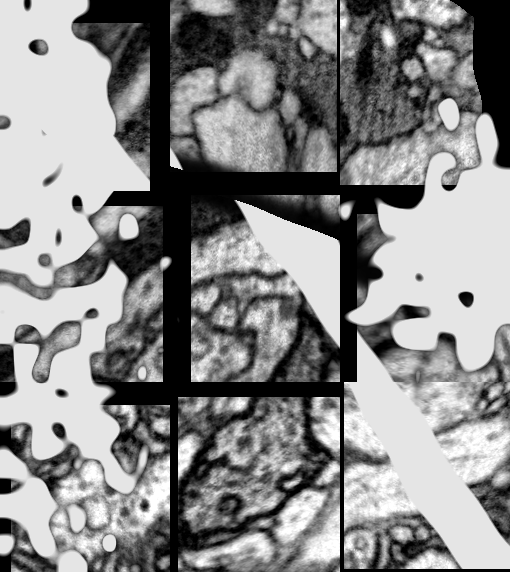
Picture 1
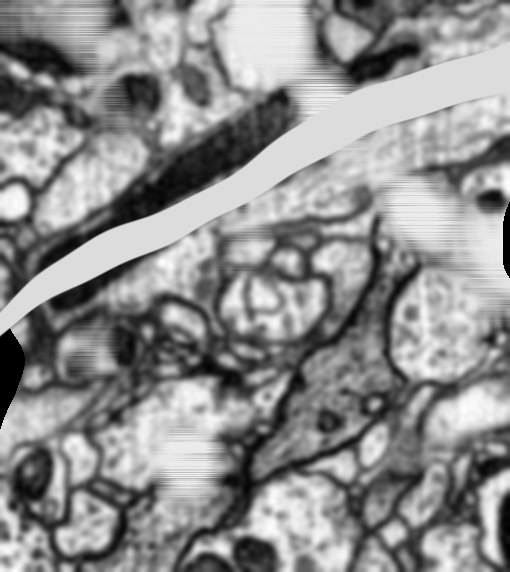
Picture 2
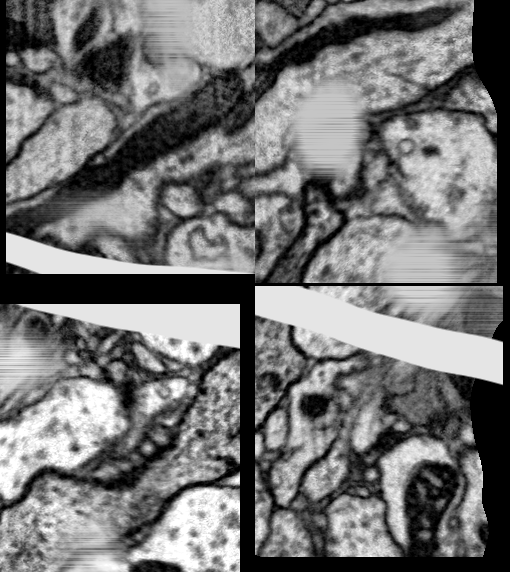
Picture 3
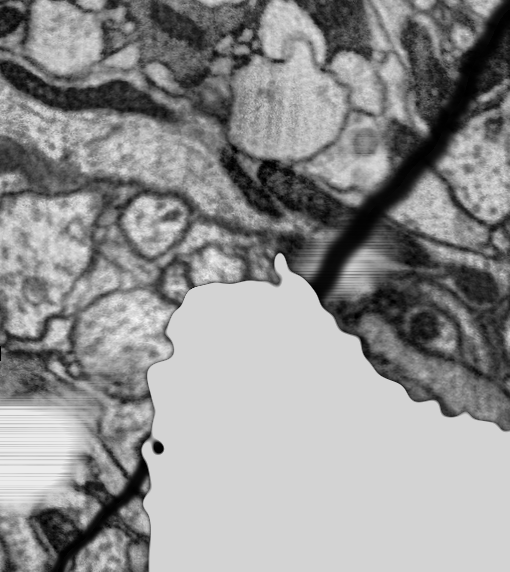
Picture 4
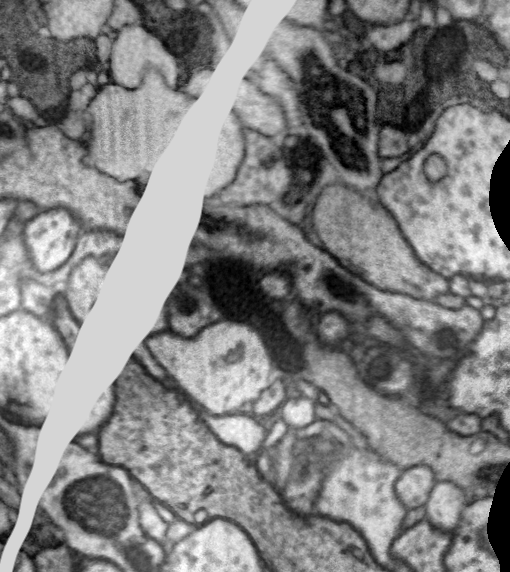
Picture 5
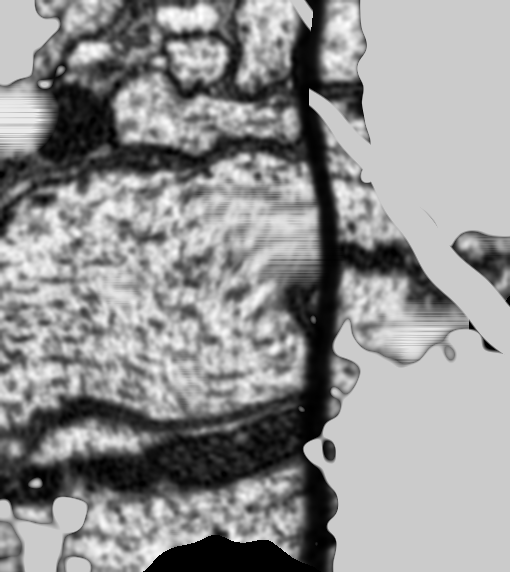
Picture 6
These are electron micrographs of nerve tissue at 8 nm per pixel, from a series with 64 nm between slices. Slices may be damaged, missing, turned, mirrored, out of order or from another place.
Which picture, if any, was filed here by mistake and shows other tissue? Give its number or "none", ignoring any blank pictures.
6

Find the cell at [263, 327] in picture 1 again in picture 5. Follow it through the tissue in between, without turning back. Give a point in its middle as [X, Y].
[89, 283]

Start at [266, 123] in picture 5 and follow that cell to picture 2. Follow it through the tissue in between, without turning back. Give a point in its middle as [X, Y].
[211, 0]

